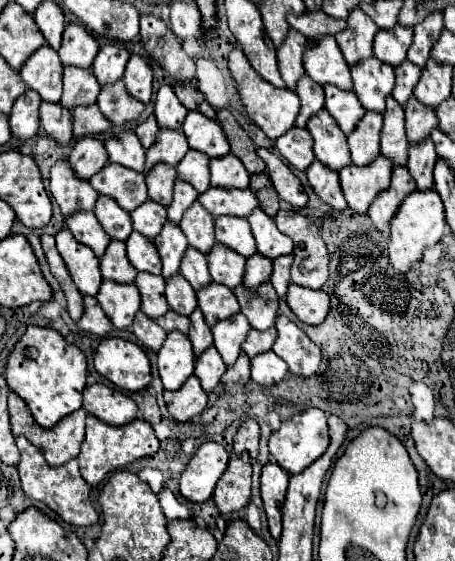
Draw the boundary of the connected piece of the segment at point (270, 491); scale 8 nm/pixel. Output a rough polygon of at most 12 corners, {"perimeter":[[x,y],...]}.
{"perimeter":[[262,468],[262,500],[274,540],[282,532],[282,504],[290,474]]}

